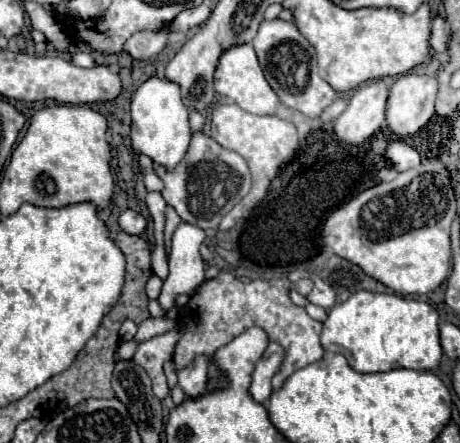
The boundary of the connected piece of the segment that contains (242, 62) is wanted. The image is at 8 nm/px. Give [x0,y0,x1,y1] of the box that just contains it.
[215,45,281,115]

